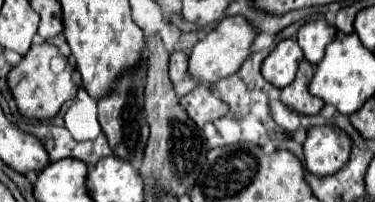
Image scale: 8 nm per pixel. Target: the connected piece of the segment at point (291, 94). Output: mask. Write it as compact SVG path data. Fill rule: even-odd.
M304 59L298 67L296 79L282 89L282 103L302 115L316 115L324 107L324 101L310 95L308 91L312 75L314 75L314 65Z

